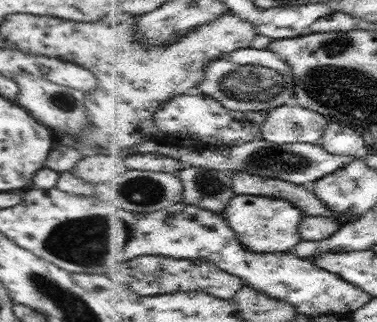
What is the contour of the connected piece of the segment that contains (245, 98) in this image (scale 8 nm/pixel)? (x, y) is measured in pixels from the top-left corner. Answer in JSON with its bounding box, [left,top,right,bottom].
[199,47,296,110]

